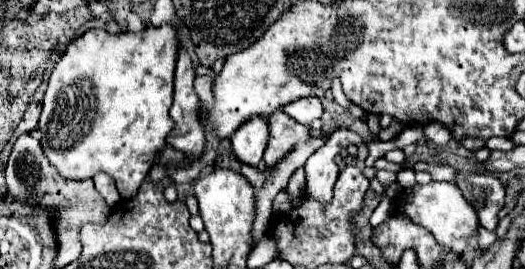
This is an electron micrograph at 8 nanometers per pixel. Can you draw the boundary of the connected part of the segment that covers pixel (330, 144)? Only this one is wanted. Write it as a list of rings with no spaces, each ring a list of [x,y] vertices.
[[[339,128],[331,134],[331,138],[321,146],[317,152],[309,156],[309,162],[305,162],[305,180],[307,180],[307,196],[329,204],[333,198],[333,184],[339,176],[339,166],[335,164],[335,156],[341,148],[347,148],[349,144],[361,144],[361,136],[347,128]]]

